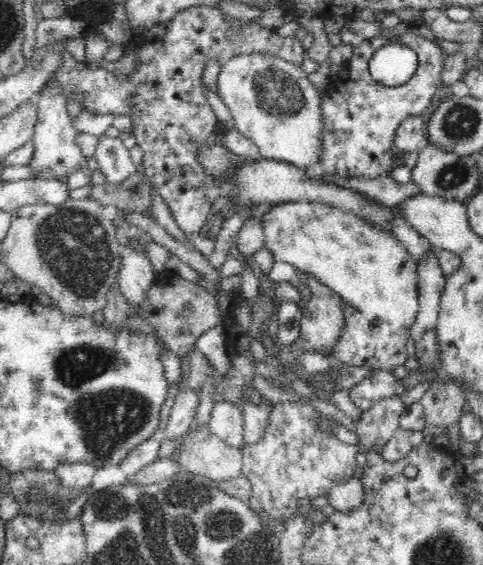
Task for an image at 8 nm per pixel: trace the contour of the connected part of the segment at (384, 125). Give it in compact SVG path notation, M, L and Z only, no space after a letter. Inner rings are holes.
M414 33L389 38L379 34L355 47L353 57L345 63L345 73L339 72L334 78L334 82L345 82L341 86L349 88L343 88L343 92L331 92L331 84L328 84L321 92L321 111L325 117L325 132L321 134L321 162L317 167L309 168L306 174L311 177L333 174L343 178L371 179L387 175L392 165L391 148L396 130L403 120L419 116L425 112L425 108L431 106L431 101L442 85L442 72L447 60L448 55L437 42ZM390 43L407 46L418 55L417 70L405 85L385 86L370 75L368 63L373 54Z

